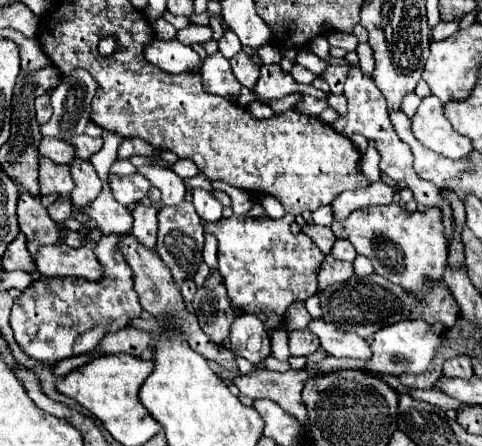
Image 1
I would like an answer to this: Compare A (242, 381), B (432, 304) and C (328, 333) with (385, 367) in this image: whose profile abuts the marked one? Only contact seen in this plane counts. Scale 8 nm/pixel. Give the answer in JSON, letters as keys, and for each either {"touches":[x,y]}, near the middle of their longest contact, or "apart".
{"A":{"touches":[313,371]},"B":{"touches":[411,319]},"C":{"touches":[355,357]}}

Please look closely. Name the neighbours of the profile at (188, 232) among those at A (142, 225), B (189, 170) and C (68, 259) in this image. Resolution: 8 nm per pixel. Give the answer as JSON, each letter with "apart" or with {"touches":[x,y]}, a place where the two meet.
{"A":{"touches":[157,227]},"B":"apart","C":"apart"}

